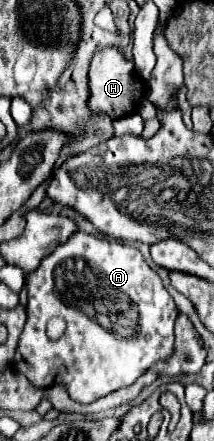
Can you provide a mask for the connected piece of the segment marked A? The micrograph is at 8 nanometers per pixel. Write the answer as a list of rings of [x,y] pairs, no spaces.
[[[76,232],[66,244],[58,246],[48,258],[44,258],[44,262],[38,266],[38,270],[30,272],[26,278],[28,278],[28,320],[26,320],[26,326],[24,326],[24,330],[22,330],[20,338],[18,338],[18,348],[16,350],[22,356],[24,364],[28,364],[38,374],[36,378],[28,380],[34,388],[44,390],[44,388],[52,388],[52,386],[60,384],[60,386],[66,388],[68,396],[74,402],[92,404],[98,398],[104,398],[104,396],[108,396],[108,394],[112,394],[112,392],[116,392],[116,390],[120,390],[124,386],[134,384],[136,378],[142,376],[154,362],[166,360],[172,354],[172,348],[174,348],[174,320],[178,318],[178,308],[176,308],[172,296],[162,286],[160,276],[144,262],[142,254],[136,248],[124,246],[120,242],[108,242],[108,240],[90,236],[86,232]]]

